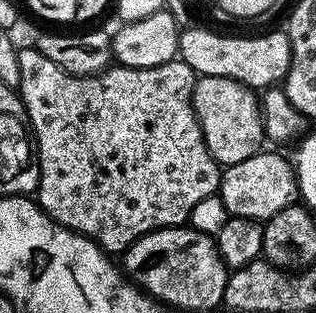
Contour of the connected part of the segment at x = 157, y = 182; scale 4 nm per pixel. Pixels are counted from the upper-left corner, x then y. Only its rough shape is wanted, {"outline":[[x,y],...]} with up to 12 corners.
{"outline":[[180,58],[16,91],[36,199],[121,254],[185,225],[220,166]]}

